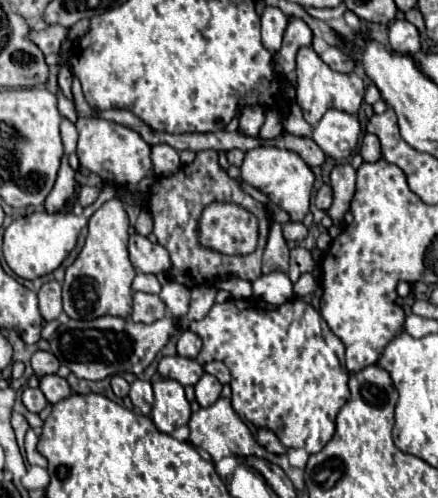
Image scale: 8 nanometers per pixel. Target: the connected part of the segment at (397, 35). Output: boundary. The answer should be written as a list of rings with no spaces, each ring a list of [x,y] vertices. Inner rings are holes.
[[[397,19],[389,27],[389,45],[397,53],[409,53],[415,55],[421,51],[421,41],[417,27],[409,23],[407,19]]]

